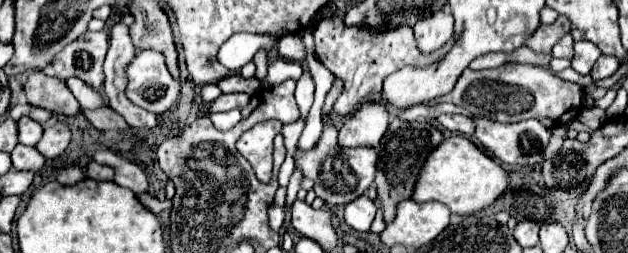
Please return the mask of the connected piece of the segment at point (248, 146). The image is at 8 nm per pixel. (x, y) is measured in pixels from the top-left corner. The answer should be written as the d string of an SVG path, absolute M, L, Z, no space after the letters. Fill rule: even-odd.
M264 121L246 131L236 143L236 149L250 161L256 177L263 183L267 183L272 177L273 144L281 131L280 121Z

